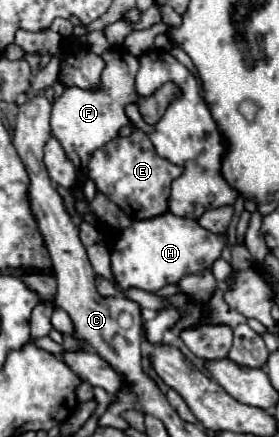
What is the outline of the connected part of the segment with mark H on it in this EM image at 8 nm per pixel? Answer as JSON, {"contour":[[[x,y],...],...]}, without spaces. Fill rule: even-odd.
{"contour":[[[163,213],[161,217],[153,219],[143,219],[143,221],[133,221],[121,237],[115,241],[111,247],[111,269],[115,279],[119,281],[121,287],[137,287],[143,291],[159,291],[165,285],[177,283],[183,275],[199,273],[205,269],[211,269],[211,265],[221,257],[221,251],[227,247],[227,233],[211,233],[209,229],[203,229],[197,221],[177,217],[173,213]]]}

